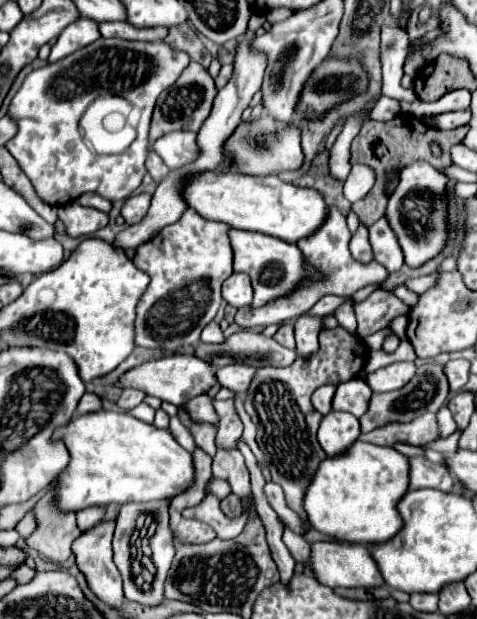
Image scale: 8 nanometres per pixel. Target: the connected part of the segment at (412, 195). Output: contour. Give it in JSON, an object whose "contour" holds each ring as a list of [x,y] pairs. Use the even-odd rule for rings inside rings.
{"contour":[[[418,160],[400,172],[398,192],[394,192],[394,196],[388,200],[386,216],[390,216],[390,226],[398,236],[404,260],[412,268],[436,256],[446,244],[446,182],[446,176],[436,172],[428,162]]]}

